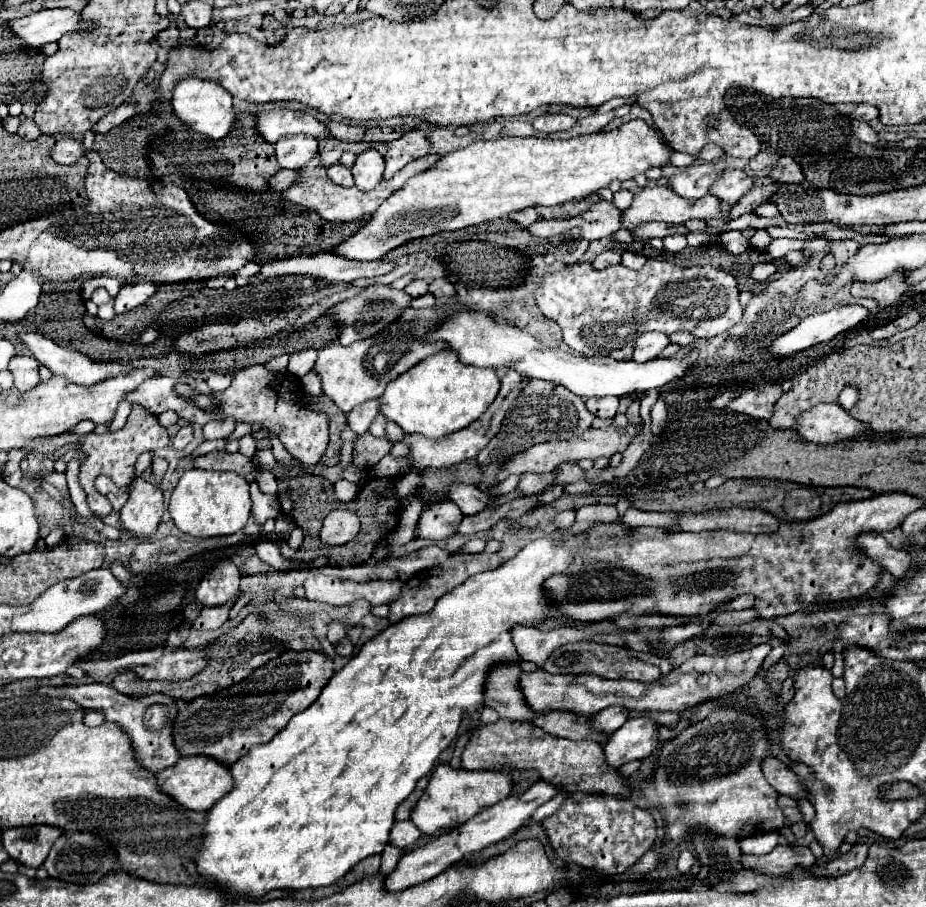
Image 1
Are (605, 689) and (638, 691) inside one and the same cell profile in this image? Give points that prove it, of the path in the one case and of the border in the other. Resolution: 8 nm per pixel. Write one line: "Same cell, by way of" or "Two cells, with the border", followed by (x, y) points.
Same cell, by way of (621, 684)

